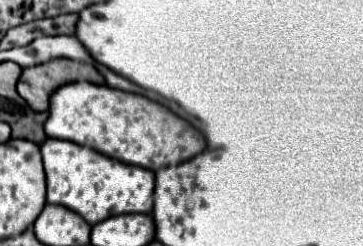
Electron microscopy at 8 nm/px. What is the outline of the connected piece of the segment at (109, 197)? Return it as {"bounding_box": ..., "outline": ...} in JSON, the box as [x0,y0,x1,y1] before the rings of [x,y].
{"bounding_box":[41,138,155,224],"outline":[[[47,138],[41,144],[41,154],[43,154],[46,176],[47,203],[65,206],[81,214],[89,224],[97,224],[109,216],[127,214],[127,212],[151,214],[155,188],[155,173],[151,170],[107,158],[87,146],[79,146],[79,144],[73,144],[67,140],[55,140],[55,138]]]}

